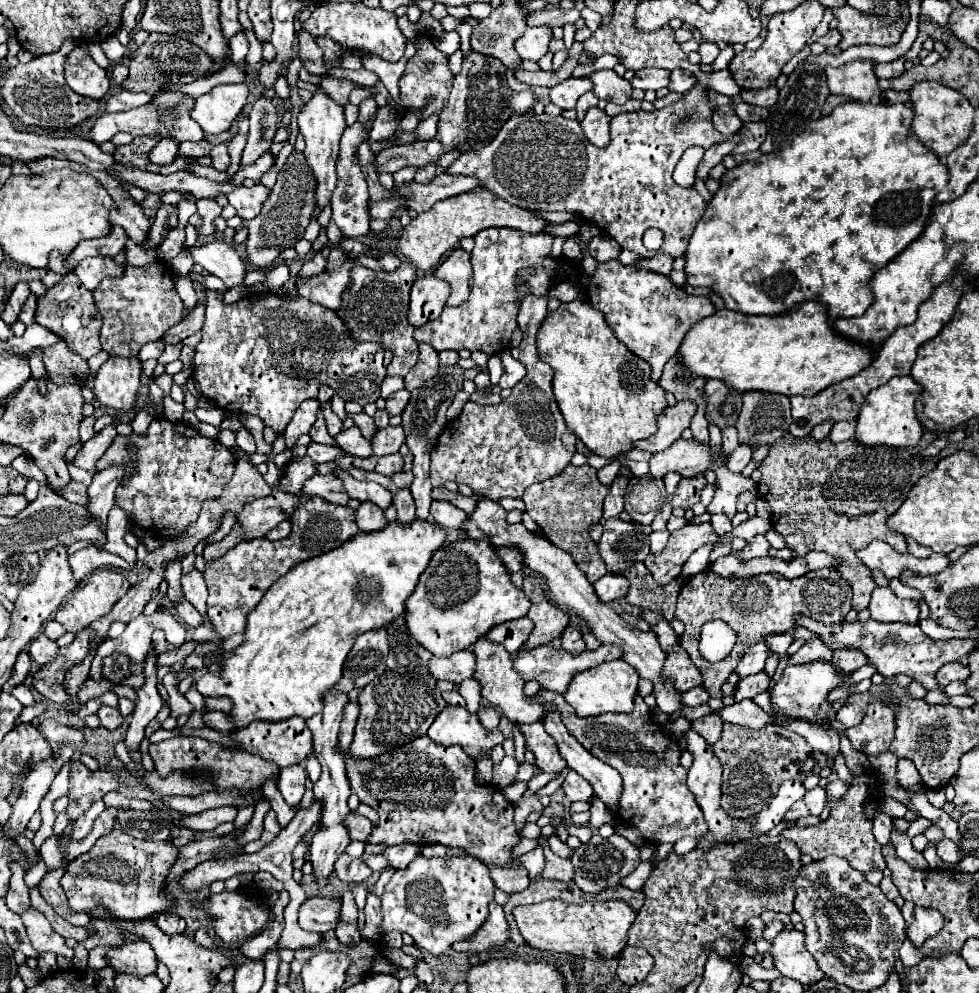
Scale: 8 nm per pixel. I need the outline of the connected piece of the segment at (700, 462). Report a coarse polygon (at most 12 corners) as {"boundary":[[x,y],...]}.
{"boundary":[[674,441],[652,455],[650,475],[694,477],[712,469],[712,447]]}

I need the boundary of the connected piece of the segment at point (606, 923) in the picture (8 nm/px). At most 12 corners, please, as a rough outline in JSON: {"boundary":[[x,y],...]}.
{"boundary":[[624,901],[512,909],[540,951],[612,959],[636,913]]}

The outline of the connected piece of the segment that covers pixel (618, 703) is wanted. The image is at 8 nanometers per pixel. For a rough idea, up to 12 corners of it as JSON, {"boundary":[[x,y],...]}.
{"boundary":[[606,661],[568,683],[578,717],[630,713],[638,673]]}

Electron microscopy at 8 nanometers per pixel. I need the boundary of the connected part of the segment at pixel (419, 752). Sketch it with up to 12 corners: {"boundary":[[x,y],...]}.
{"boundary":[[422,735],[368,761],[352,793],[370,843],[510,853],[514,805],[460,745]]}

